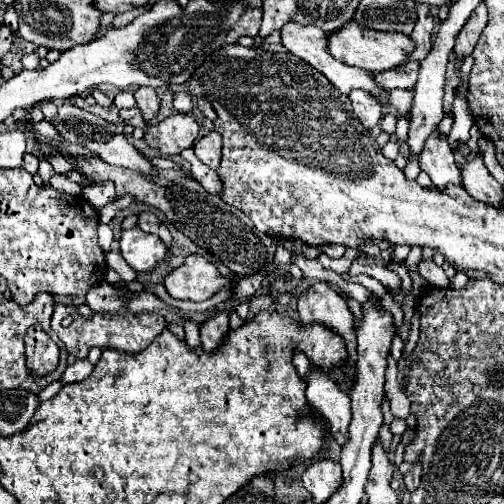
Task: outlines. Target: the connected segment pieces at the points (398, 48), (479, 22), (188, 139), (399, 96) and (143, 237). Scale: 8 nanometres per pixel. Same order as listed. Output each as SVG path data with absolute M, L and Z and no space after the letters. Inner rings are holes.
M354 20L348 22L340 32L330 34L330 42L328 42L328 50L332 52L332 56L348 66L356 66L356 68L364 68L370 72L386 72L392 68L398 68L402 64L406 64L408 56L414 50L414 42L410 36L400 34L400 32L376 32L376 30L368 30L368 28L360 28L360 24L356 24Z
M480 4L472 12L472 16L464 24L464 28L460 30L460 34L456 38L456 46L454 46L454 56L458 60L464 60L466 56L472 54L472 50L474 50L474 46L476 46L482 30L484 30L484 26L486 26L486 16L488 16L486 8L484 8L484 4Z
M180 112L168 116L166 120L154 126L147 125L140 116L128 120L121 119L121 122L134 128L142 128L146 132L144 142L150 148L158 150L162 156L178 156L182 150L192 148L200 130L192 114L180 114Z
M392 90L390 92L390 108L386 108L384 112L392 112L394 116L408 116L410 106L414 100L414 92L412 90Z
M136 226L122 232L120 254L136 272L150 272L160 260L164 260L166 246L160 238L146 234Z

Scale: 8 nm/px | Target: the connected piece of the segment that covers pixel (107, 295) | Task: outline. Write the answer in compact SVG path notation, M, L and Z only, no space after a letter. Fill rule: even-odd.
M108 282L90 288L86 294L88 306L96 312L110 312L110 314L120 312L122 308L126 308L128 300L130 300L128 292L116 292L116 288L112 288Z

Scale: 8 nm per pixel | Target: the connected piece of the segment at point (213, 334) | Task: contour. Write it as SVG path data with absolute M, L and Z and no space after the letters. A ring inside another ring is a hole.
M216 312L212 314L206 322L200 326L200 338L202 338L202 350L204 352L214 352L224 336L228 334L228 312Z

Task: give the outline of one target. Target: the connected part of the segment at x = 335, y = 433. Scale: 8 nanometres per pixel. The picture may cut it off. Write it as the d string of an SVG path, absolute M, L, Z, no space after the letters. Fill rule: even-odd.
M296 352L292 358L294 366L298 368L298 374L306 380L306 398L308 404L318 414L324 414L324 418L330 424L332 438L344 446L348 442L348 424L350 424L350 398L346 392L340 390L340 386L334 382L334 378L326 372L320 372L318 368L312 368L310 360Z

